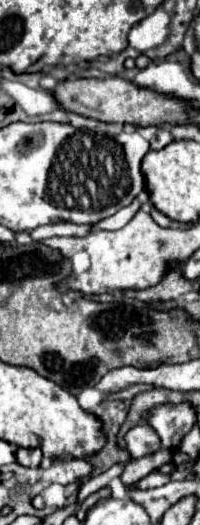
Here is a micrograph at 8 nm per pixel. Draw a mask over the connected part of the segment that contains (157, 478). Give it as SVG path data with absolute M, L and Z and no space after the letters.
M157 470L134 483L132 486L136 489L145 490L162 486L165 483L168 483L170 480L171 475L162 474Z

